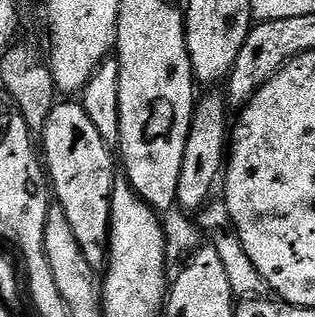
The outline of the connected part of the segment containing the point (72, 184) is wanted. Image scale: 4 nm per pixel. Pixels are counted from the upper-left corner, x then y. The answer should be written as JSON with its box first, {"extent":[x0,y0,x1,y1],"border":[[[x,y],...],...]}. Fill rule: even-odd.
{"extent":[42,102,118,269],"border":[[[79,102],[55,104],[50,118],[46,118],[42,139],[44,139],[42,160],[46,165],[55,203],[64,211],[71,228],[74,229],[74,238],[78,238],[78,246],[82,246],[82,254],[86,254],[86,262],[90,262],[92,268],[103,269],[108,263],[108,235],[112,229],[112,188],[118,179],[118,172],[112,169],[113,149],[109,148],[106,142],[102,142],[102,134],[98,134],[98,126],[90,122],[90,114],[86,114],[84,105]]]}

